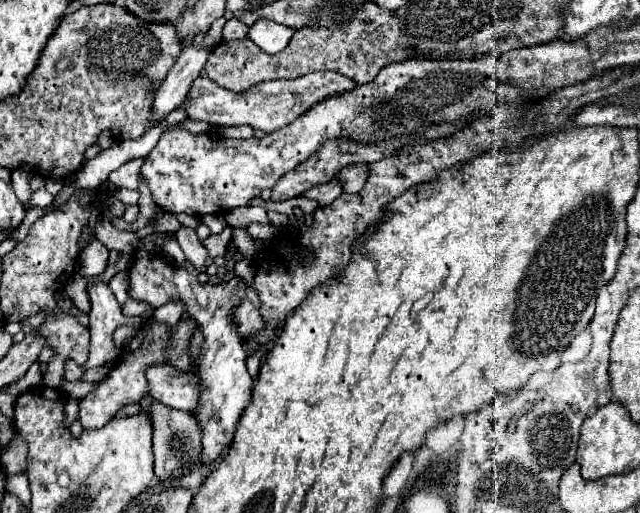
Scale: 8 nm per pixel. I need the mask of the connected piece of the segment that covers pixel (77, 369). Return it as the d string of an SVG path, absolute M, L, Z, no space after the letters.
M67 360L67 362L65 362L65 374L63 374L65 380L75 382L75 380L81 378L81 374L83 374L83 368L81 368L79 364L75 364L73 360Z

